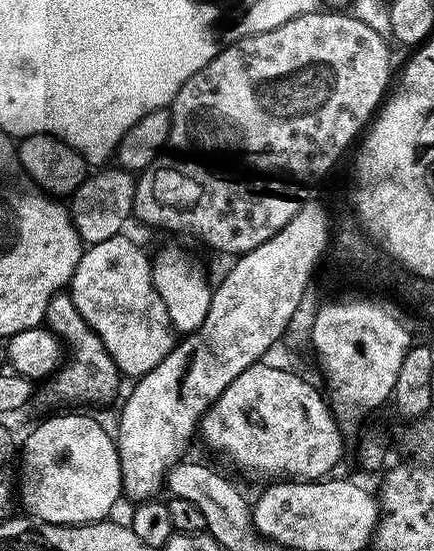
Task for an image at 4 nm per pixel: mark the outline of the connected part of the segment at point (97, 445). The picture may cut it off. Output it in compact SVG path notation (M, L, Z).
M51 413L48 419L43 419L27 435L27 440L21 443L21 454L17 459L17 499L23 502L28 516L38 519L41 523L59 523L62 527L74 527L81 523L98 523L108 518L107 510L111 507L111 475L113 479L113 435L106 431L95 419L79 413Z

